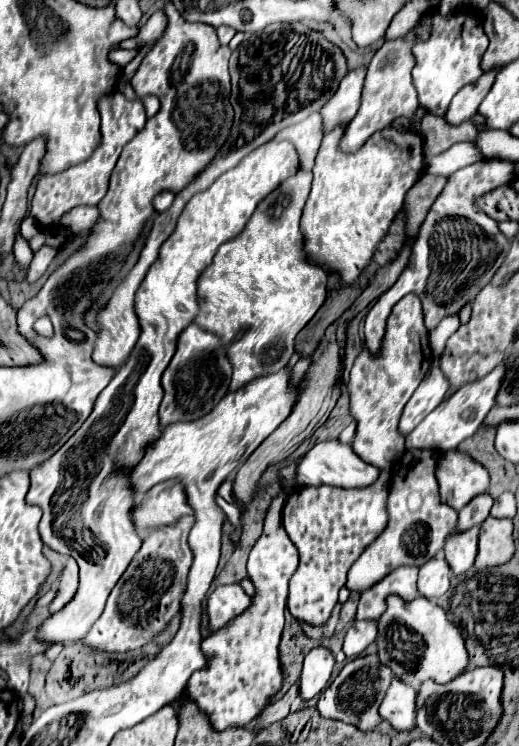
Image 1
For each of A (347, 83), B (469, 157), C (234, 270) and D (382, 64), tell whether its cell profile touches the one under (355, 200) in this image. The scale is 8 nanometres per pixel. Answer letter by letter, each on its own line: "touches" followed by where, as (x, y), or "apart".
A: touches (335, 127)
B: touches (423, 164)
C: touches (302, 232)
D: touches (362, 144)

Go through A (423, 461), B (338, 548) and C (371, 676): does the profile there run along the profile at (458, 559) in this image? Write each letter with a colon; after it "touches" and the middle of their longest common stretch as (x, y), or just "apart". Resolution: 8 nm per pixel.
A: touches (445, 541)
B: apart
C: apart

